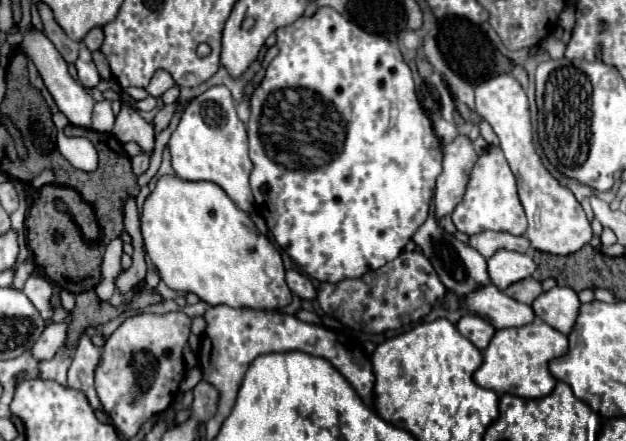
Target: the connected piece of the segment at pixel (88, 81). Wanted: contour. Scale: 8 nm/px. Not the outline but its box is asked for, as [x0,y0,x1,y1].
[75,44,101,88]

